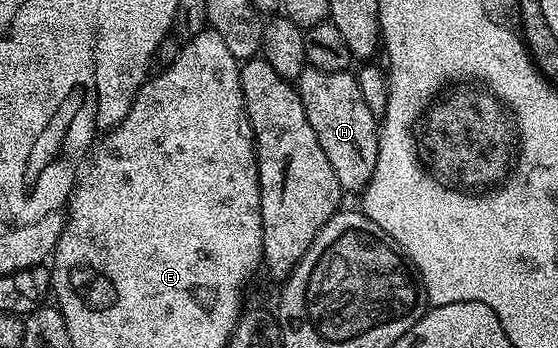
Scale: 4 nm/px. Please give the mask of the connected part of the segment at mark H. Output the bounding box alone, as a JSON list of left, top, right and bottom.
[295,67,379,194]

